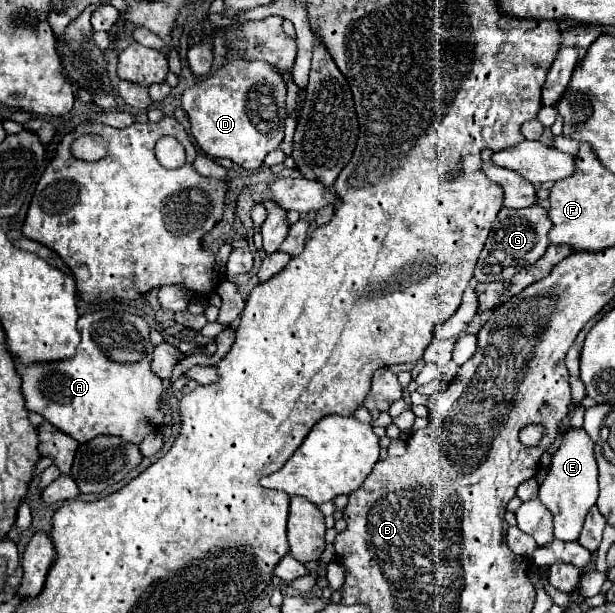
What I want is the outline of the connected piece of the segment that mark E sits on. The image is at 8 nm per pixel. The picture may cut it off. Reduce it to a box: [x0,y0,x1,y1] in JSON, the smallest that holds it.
[539,429,597,541]

